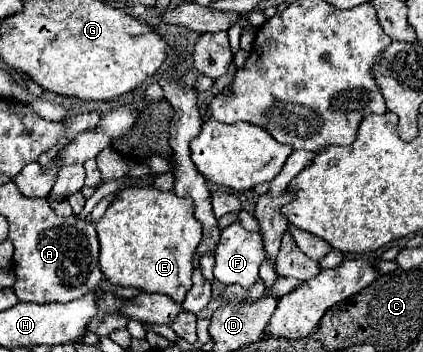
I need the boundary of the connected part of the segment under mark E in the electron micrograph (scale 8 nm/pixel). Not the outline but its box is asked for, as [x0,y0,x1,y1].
[95,186,201,304]

